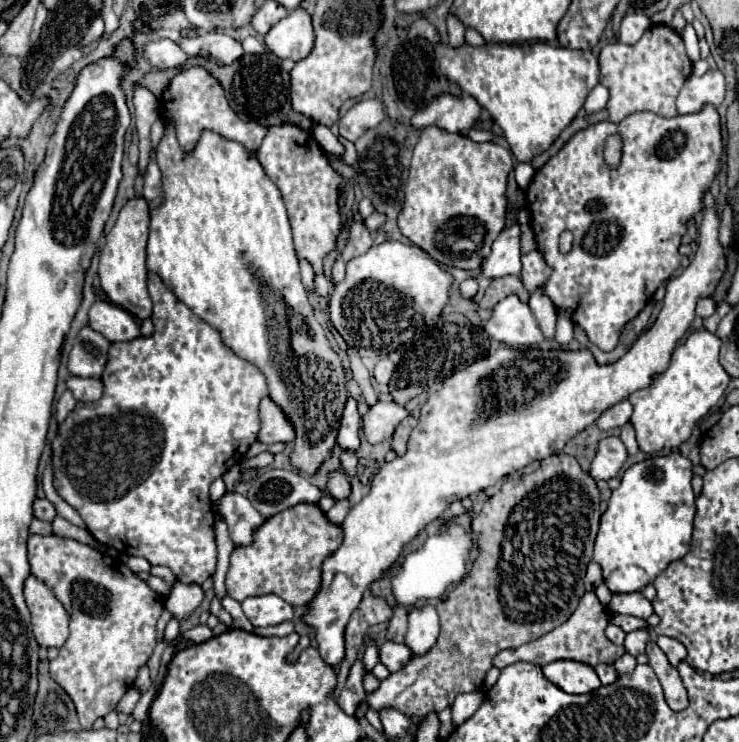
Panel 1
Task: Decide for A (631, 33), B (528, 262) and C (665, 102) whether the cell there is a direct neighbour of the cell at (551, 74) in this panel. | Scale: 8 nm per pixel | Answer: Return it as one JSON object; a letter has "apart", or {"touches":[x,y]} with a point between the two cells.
{"A":"apart","B":"apart","C":{"touches":[598,67]}}

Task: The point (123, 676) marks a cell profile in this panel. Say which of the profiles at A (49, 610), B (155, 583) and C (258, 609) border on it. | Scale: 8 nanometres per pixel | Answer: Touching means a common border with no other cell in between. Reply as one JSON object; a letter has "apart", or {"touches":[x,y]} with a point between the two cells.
{"A":{"touches":[59,601]},"B":{"touches":[153,590]},"C":"apart"}

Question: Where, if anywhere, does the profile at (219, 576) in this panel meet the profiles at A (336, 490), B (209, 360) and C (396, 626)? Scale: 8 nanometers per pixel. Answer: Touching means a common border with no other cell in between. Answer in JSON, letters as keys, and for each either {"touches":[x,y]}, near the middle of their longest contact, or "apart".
{"A":"apart","B":{"touches":[216,548]},"C":"apart"}

